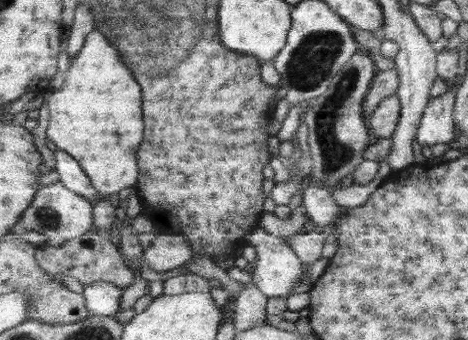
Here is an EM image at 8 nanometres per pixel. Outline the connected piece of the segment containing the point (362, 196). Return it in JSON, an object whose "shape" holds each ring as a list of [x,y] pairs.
{"shape":[[[387,160],[380,162],[380,169],[376,173],[376,177],[366,185],[358,185],[352,183],[350,186],[341,186],[334,189],[334,199],[338,206],[347,209],[355,209],[360,205],[365,205],[369,196],[377,189],[377,187],[385,181],[392,170],[389,169]]]}

